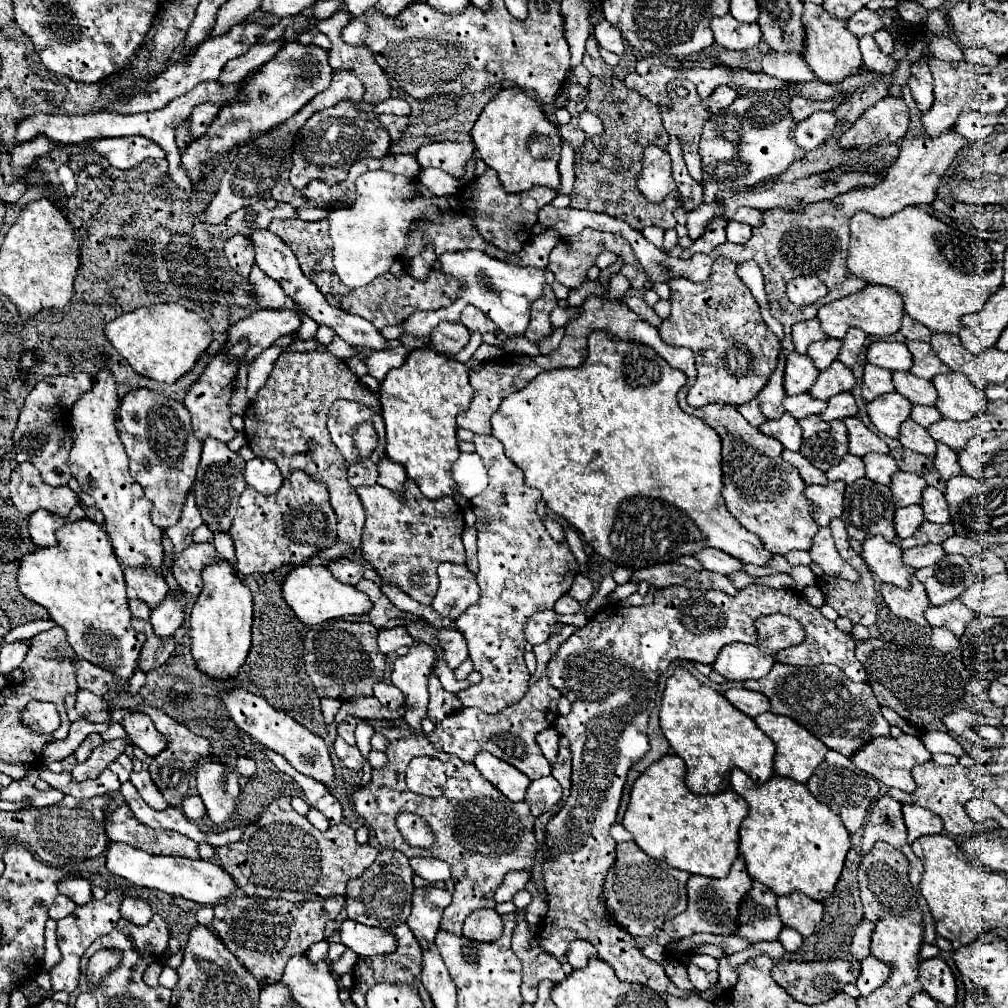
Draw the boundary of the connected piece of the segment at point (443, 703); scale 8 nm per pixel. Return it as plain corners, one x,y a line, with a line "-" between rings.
430,674
430,704
428,704
428,718
438,724
446,716
460,712
464,706
460,706
460,700
456,694
446,692
438,680
438,676

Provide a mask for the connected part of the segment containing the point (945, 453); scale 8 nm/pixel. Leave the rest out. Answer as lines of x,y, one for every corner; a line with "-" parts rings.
938,444
938,452
934,456
934,466
938,468
940,476
944,480
948,480
950,476
960,474
960,464
958,464
958,456
954,450
948,450
946,444

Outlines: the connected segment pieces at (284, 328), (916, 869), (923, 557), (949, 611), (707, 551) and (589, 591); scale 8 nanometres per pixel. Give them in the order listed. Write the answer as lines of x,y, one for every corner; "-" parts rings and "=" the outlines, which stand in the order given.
298,306
292,310
256,310
248,318
242,318
234,326
230,326
228,344
236,344
240,338
248,338
250,350
246,352
242,362
250,362
268,346
272,346
280,336
300,330
304,316
306,314
=
889,794
883,795
872,808
868,822
864,826
864,838
862,838
862,854
866,854
874,842
884,840
888,844
894,844
900,852
904,852
910,860
910,882
918,890
922,864
912,852
912,848
906,842
906,826
902,818
902,804
=
926,544
926,546
916,546
904,552
904,562
912,568
924,568
924,566
932,566
938,560
942,560
946,556
942,544
=
952,600
944,606
930,606
924,612
924,616
930,622
930,626
944,626
958,638
964,634
968,622
974,620
974,612
960,600
=
704,548
702,552
696,554
696,558
702,562
706,570
726,574
726,576
740,572
746,566
742,560
734,560
734,556
728,556
726,552
720,552
716,548
=
578,574
576,580
574,580
574,584
572,584
572,588
568,590
568,594
570,594
574,600
578,600
578,602
586,602
586,600
590,600
592,594
594,594
592,582
590,582
586,576

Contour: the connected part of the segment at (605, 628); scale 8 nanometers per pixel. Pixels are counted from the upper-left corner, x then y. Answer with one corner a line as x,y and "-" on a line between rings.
752,584
752,586
748,586
748,588
744,588
744,590
740,590
736,596
728,596
728,594
724,594
724,592
716,592
716,590
688,590
688,588
684,588
684,586
668,586
668,588
660,588
660,590
656,590
654,592
654,602
652,604
648,604
648,606
638,606
638,608
634,608
634,606
630,606
630,608
624,608
624,606
618,606
618,604
610,604
610,606
606,606
604,610
600,610
600,612
596,612
592,618
590,618
590,622
584,626
584,628
580,628
580,630
576,630
558,650
556,650
556,654
552,656
552,660
548,662
548,668
546,668
546,676
548,676
548,680
550,680
550,684
562,694
562,696
566,696
570,702
572,702
572,712
568,714
568,716
560,716
558,720
556,720
556,724
554,724
554,728
564,736
564,738
568,738
568,742
570,742
570,750
572,750
572,792
570,792
570,798
566,800
566,804
558,810
558,814
554,814
552,818
550,818
550,822
548,822
548,828
546,828
546,856
544,856
544,862
542,862
542,870
544,870
544,886
546,886
546,896
548,896
548,914
546,914
546,918
544,918
544,922
542,922
542,928
538,930
538,936
536,936
536,940
538,940
538,944
540,944
540,948
544,948
544,952
548,952
548,954
552,954
552,956
564,956
566,954
566,950
568,950
568,944
572,942
572,940
578,940
578,938
582,938
582,940
588,940
588,942
592,942
594,944
594,948
598,950
598,958
600,960
604,960
604,962
608,962
614,970
616,970
616,976
622,980
622,982
634,982
634,984
642,984
642,986
648,986
648,988
652,988
654,992
658,992
658,994
666,994
666,996
676,996
676,998
680,998
680,996
700,996
702,998
702,994
700,992
684,992
684,990
680,990
680,988
676,988
670,980
668,980
668,976
664,974
664,966
662,964
656,964
656,962
652,962
652,960
648,960
644,954
642,954
642,950
640,948
636,948
636,940
634,940
634,936
632,934
628,934
628,932
624,932
624,928
620,928
620,924
616,924
616,920
612,920
612,914
608,914
608,908
606,908
606,900
604,900
604,880
606,880
606,874
608,874
608,870
610,870
610,866
614,864
614,858
616,858
616,842
614,842
614,838
608,834
610,832
610,826
616,822
616,814
618,814
618,806
620,806
620,798
622,798
622,790
624,790
624,784
626,784
626,776
628,776
628,772
630,772
630,768
632,768
632,764
634,762
638,762
648,750
650,750
650,744
648,744
648,734
646,734
646,728
648,728
648,718
650,718
650,712
652,712
652,708
654,708
654,698
656,698
656,684
658,684
658,676
662,674
662,672
666,672
666,668
668,668
668,664
672,662
672,660
692,660
692,662
702,662
702,664
712,664
714,660
716,660
716,656
718,656
718,652
720,652
720,648
722,646
726,646
726,644
732,644
732,642
744,642
744,644
758,644
760,642
760,638
758,638
758,632
756,632
756,626
754,626
754,622
758,620
758,618
762,618
762,616
768,616
768,614
784,614
784,616
792,616
792,618
796,618
800,624
802,624
802,628
804,628
804,632
806,632
806,638
804,638
804,642
800,642
800,644
796,644
796,646
788,646
788,648
784,648
784,650
778,650
776,652
776,658
778,658
778,662
780,664
792,664
792,666
814,666
814,664
836,664
852,682
866,682
866,670
864,670
864,666
856,660
856,656
854,656
854,650
856,650
856,640
854,640
854,636
852,634
846,634
846,632
840,632
838,628
836,628
836,624
834,622
830,622
830,620
826,620
824,616
822,616
822,612
818,610
818,608
814,608
814,606
810,606
808,602
806,602
806,598
804,598
804,594
802,592
798,592
798,590
790,590
790,588
768,588
768,586
756,586
756,584

